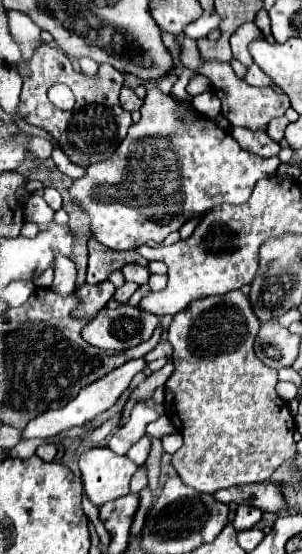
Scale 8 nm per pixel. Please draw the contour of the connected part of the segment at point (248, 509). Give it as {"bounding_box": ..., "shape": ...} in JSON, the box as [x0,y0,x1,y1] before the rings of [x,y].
{"bounding_box":[232,506,262,532],"shape":[[[238,506],[236,516],[234,516],[234,520],[232,520],[232,526],[234,526],[238,532],[250,530],[250,528],[254,528],[254,524],[256,524],[260,518],[262,518],[262,512],[260,512],[260,510],[256,510],[256,508],[252,508],[252,506]]]}

